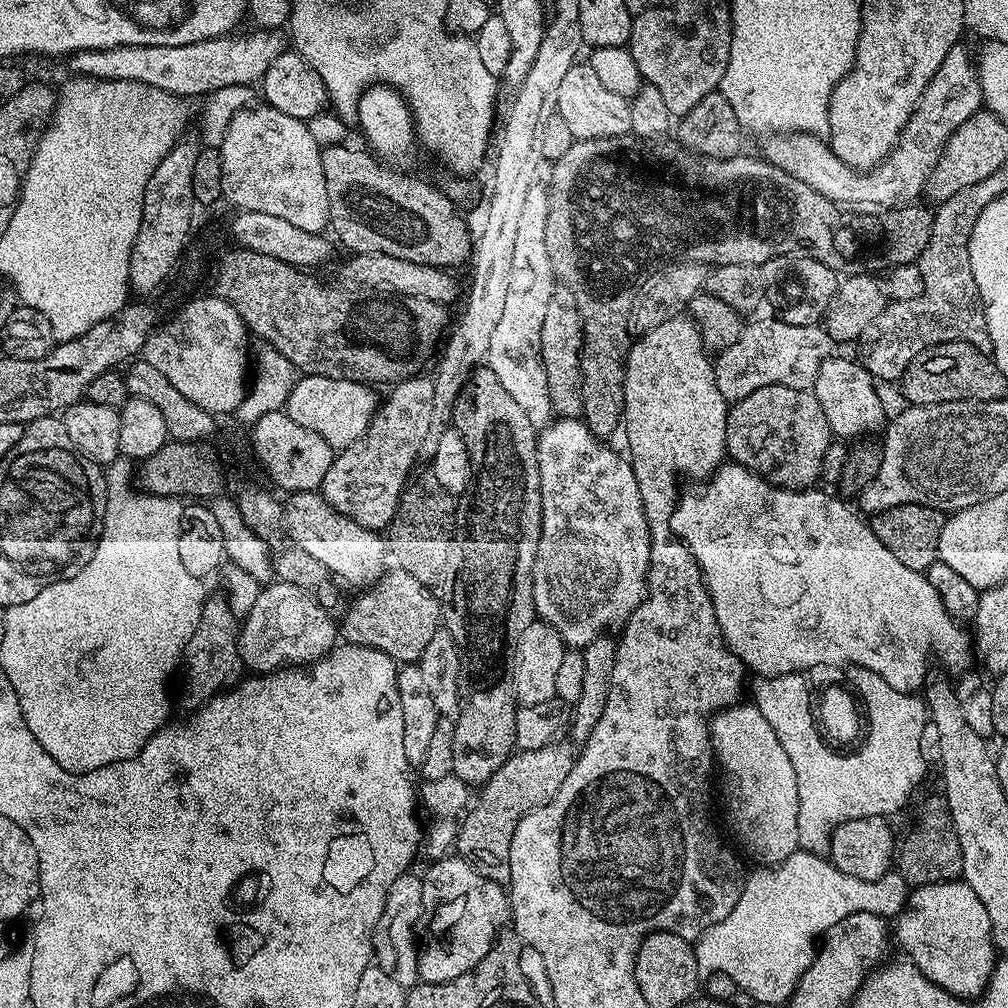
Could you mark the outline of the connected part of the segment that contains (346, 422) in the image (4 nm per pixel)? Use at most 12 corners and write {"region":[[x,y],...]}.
{"region":[[301,375],[286,411],[333,450],[367,430],[378,399],[351,378]]}

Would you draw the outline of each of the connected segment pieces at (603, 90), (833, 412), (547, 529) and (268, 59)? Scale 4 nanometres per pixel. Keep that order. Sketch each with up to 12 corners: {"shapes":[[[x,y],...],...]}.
{"shapes":[[[586,62],[566,70],[556,111],[577,140],[627,136],[630,104]],[[855,359],[824,361],[814,391],[836,438],[885,427],[877,381]],[[583,419],[536,438],[535,615],[572,650],[627,621],[652,535]],[[280,30],[73,52],[78,76],[193,98],[263,81]]]}

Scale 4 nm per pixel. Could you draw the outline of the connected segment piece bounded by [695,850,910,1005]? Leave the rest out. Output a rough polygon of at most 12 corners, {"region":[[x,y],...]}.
{"region":[[797,850],[760,866],[695,945],[783,1005],[842,918],[894,918],[898,870],[853,878]]}

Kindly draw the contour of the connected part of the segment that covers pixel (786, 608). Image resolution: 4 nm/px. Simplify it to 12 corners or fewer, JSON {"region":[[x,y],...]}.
{"region":[[735,462],[681,491],[749,673],[916,694],[974,640],[839,495]]}

